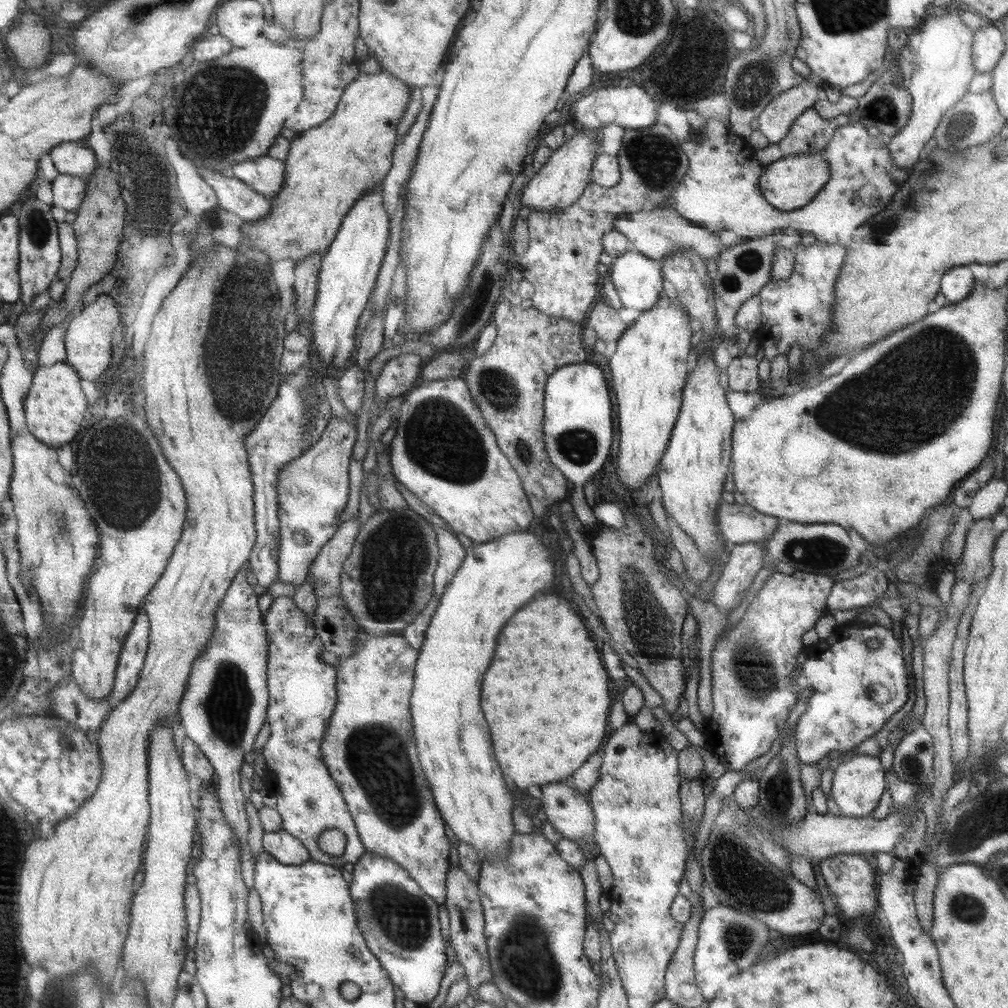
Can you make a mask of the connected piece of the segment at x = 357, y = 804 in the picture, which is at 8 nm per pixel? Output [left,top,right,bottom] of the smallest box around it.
[323,634,451,904]

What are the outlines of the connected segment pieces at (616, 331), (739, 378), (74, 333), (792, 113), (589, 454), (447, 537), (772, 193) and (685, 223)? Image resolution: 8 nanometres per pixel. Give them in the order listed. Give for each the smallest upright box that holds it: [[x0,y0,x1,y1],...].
[[589,302,629,342],[725,356,759,392],[65,294,121,384],[757,78,823,144],[545,364,615,510],[435,526,467,600],[757,152,829,212],[615,206,725,262]]

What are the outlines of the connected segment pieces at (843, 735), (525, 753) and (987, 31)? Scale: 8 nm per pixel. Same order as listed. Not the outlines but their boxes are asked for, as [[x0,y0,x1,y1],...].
[[793,620,909,766],[483,596,613,790],[973,24,1005,72]]

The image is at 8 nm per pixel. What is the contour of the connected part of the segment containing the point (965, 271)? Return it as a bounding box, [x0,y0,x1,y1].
[941,266,975,304]

